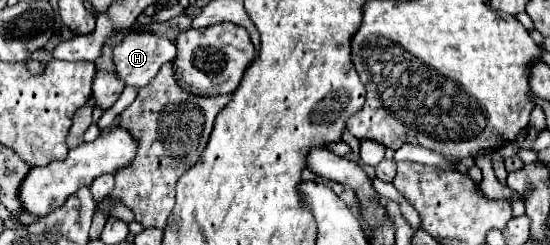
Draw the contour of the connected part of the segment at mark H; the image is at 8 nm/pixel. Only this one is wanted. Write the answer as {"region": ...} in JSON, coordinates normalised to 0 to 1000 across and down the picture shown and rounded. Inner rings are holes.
{"region":[[[264,127],[225,147],[218,188],[207,204],[215,310],[244,359],[265,351],[284,310],[291,269],[316,245],[318,229],[320,188],[313,163]]]}

